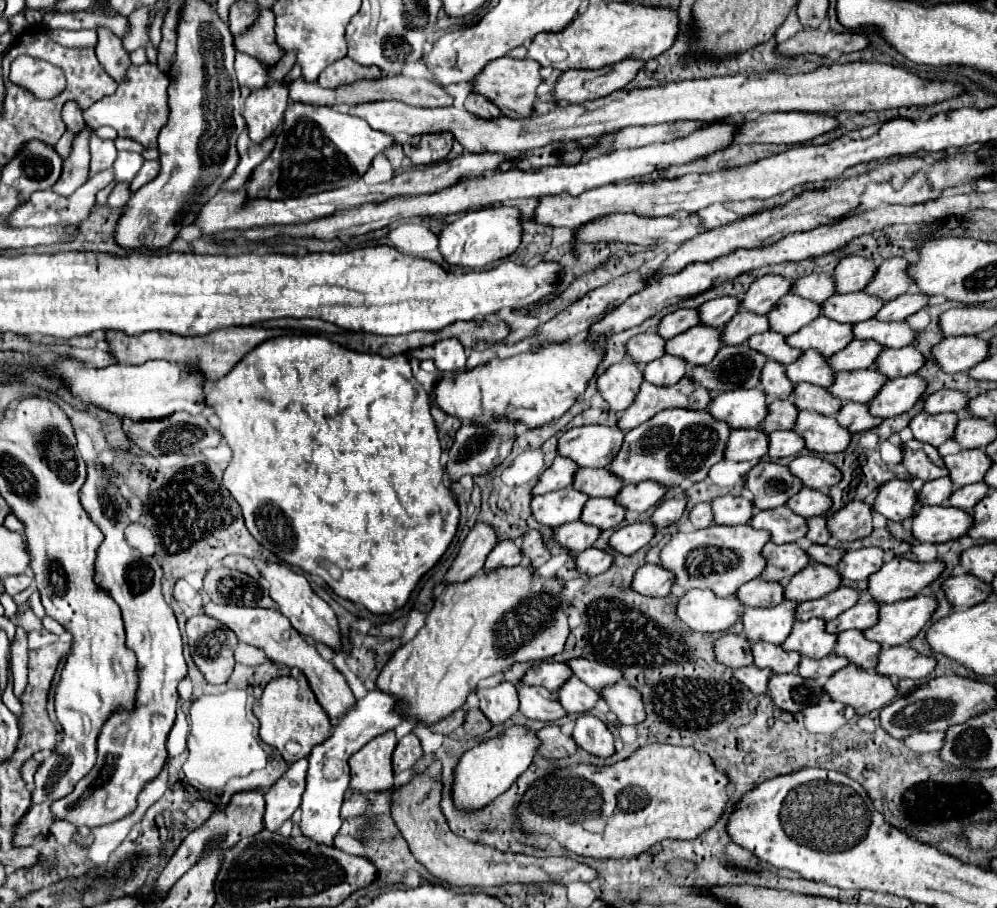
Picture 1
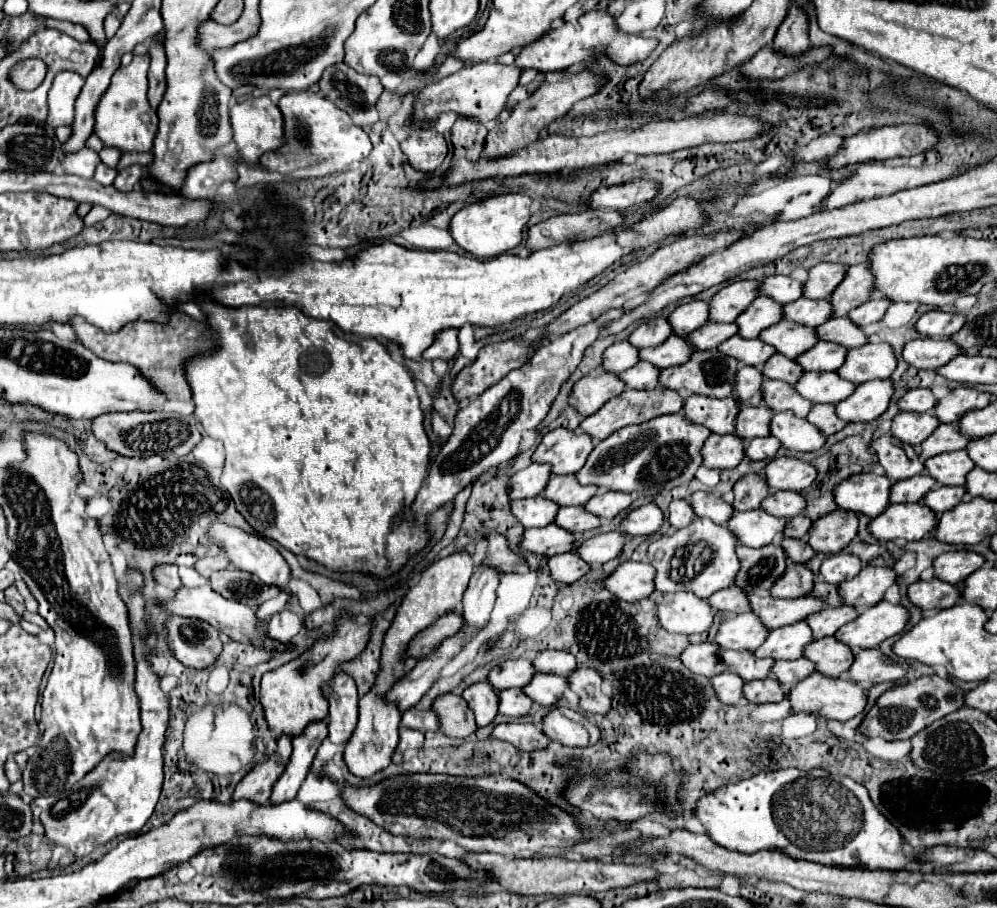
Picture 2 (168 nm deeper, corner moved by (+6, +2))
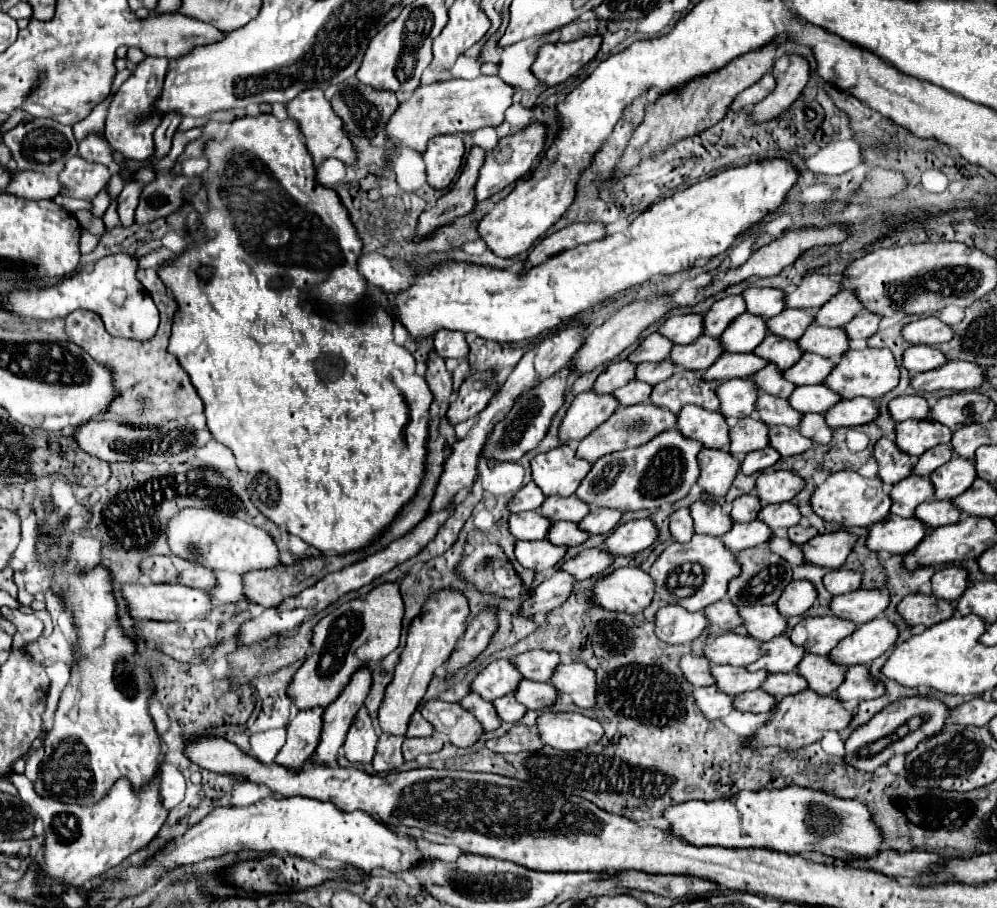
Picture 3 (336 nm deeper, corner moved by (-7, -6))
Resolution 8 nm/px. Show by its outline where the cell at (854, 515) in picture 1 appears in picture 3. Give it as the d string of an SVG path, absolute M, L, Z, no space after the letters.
M840 528L834 530L830 534L818 534L814 536L810 542L806 542L802 546L804 558L808 564L816 564L816 566L824 566L824 568L840 568L848 554L854 550L858 542L858 536Z

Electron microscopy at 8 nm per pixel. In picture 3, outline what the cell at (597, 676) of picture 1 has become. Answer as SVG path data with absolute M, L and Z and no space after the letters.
M530 650L518 654L518 658L512 658L510 662L518 666L518 670L524 674L526 680L534 680L534 682L550 682L552 674L562 664L560 654L546 650Z

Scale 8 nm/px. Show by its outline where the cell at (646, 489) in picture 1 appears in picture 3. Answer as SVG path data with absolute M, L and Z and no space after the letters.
M592 508L592 512L578 524L582 530L590 534L608 534L612 532L622 518L620 510L610 510L610 508Z

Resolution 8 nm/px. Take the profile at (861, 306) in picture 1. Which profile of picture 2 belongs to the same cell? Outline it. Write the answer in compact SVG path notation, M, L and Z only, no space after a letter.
M799 298L797 302L789 302L783 306L783 318L797 322L801 326L819 326L831 318L831 306L827 300L807 300Z

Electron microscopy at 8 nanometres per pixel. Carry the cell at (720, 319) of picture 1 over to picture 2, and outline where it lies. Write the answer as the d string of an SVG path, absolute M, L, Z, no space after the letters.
M693 300L689 304L679 304L673 314L669 314L669 326L675 336L687 336L689 332L703 326L709 318L709 304Z

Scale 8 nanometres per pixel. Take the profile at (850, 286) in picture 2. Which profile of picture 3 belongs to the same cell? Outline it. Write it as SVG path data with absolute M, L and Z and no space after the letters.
M840 290L826 306L822 306L816 312L816 326L828 326L828 328L844 328L860 310L864 310L862 302L856 298L854 290Z

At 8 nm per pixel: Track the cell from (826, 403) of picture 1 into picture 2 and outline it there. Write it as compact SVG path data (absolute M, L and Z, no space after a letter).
M765 380L761 386L761 394L763 394L763 404L773 412L791 410L799 418L805 418L813 406L811 402L801 398L793 386L777 380Z

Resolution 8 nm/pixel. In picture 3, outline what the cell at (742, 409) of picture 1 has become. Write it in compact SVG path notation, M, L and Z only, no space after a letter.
M684 406L678 414L678 430L702 442L706 448L730 448L730 426L722 412L710 412L702 406Z

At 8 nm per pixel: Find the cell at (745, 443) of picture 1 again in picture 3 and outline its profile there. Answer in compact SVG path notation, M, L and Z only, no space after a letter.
M704 448L698 454L698 464L702 470L698 484L712 496L724 496L740 472L740 460L730 456L726 450Z

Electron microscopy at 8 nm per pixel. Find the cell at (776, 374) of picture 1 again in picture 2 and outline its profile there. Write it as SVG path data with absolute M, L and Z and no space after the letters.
M743 366L737 370L737 378L733 384L733 396L739 404L759 406L761 404L761 370L753 366Z

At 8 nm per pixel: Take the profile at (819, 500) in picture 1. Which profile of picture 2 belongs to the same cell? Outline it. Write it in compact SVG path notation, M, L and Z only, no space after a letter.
M771 492L763 502L761 508L777 518L793 518L805 510L805 498L799 492Z

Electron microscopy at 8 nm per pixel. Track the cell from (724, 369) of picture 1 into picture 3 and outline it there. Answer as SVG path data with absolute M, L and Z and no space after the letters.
M680 368L666 382L660 382L652 390L652 402L678 414L686 404L698 404L706 410L718 410L720 398L716 394L720 382L704 380L698 372Z

